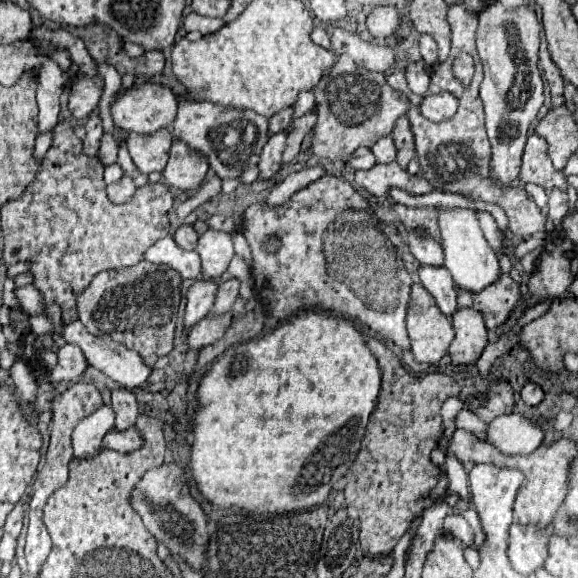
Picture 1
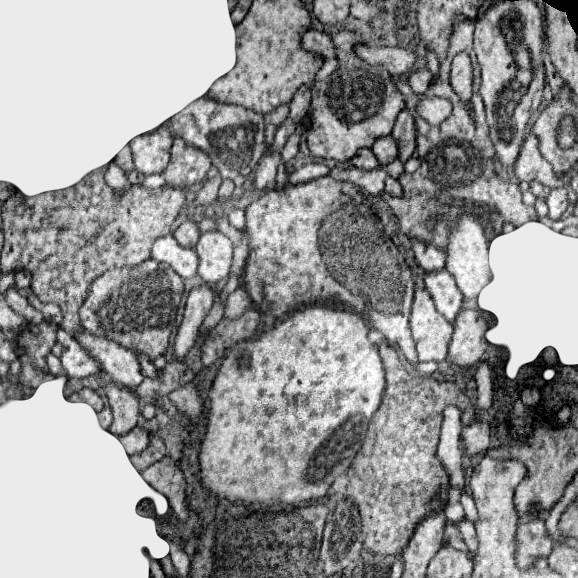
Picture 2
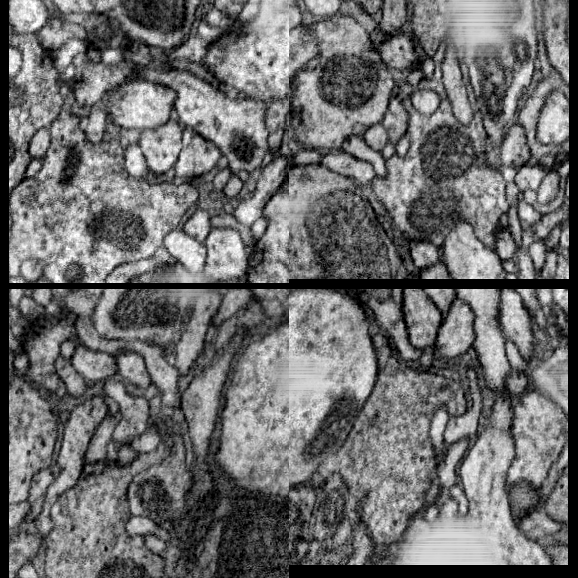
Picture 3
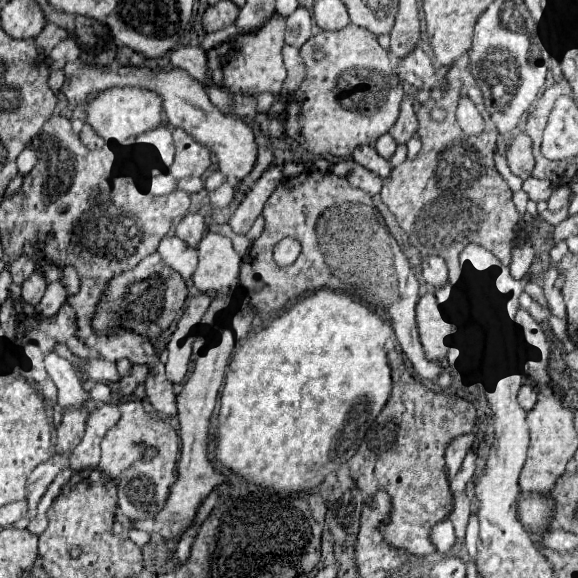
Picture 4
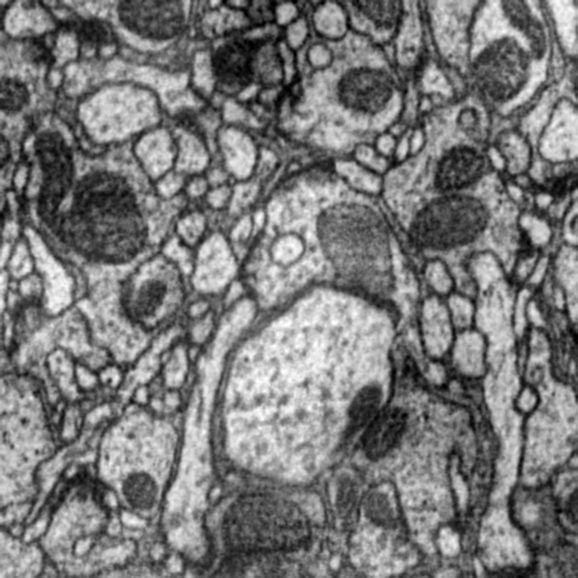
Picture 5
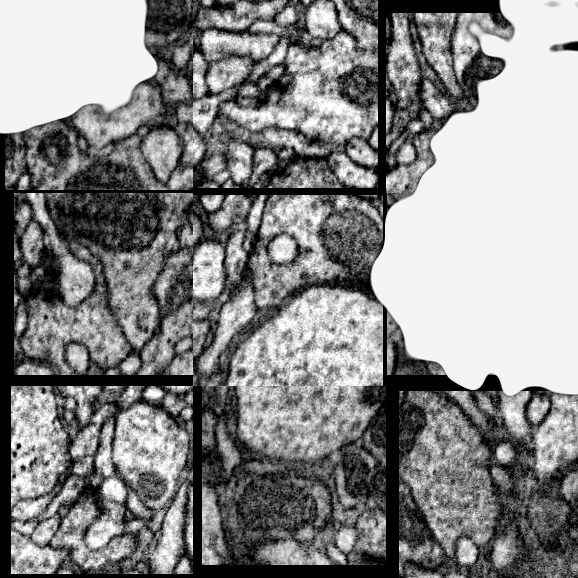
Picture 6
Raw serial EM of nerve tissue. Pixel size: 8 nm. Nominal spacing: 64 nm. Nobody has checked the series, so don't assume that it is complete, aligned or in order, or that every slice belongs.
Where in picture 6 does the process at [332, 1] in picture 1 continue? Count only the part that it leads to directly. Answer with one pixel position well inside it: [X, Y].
[322, 16]

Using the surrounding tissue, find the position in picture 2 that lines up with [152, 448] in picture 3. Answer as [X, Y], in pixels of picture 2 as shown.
[144, 448]

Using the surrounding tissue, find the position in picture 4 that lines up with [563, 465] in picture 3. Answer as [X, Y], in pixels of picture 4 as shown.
[574, 478]

